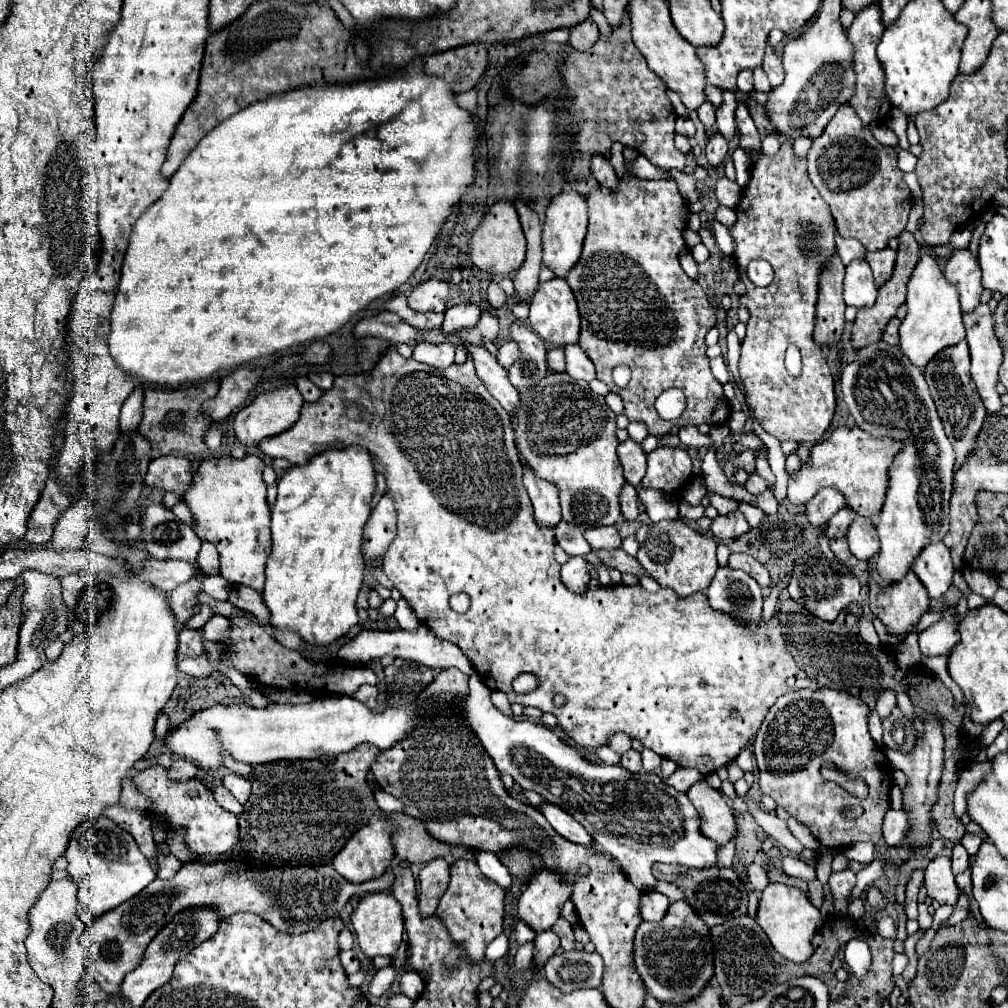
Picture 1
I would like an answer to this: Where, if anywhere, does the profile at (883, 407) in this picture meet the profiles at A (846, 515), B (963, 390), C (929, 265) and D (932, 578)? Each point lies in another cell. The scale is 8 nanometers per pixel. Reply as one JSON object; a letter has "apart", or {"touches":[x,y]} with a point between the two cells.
{"A":"apart","B":{"touches":[940,418]},"C":{"touches":[908,357]},"D":{"touches":[922,549]}}

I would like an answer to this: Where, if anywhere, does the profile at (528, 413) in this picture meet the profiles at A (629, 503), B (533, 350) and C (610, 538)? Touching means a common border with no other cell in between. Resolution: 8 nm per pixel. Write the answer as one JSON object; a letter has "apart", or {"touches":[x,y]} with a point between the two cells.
{"A":{"touches":[619,501]},"B":{"touches":[536,383]},"C":{"touches":[600,526]}}

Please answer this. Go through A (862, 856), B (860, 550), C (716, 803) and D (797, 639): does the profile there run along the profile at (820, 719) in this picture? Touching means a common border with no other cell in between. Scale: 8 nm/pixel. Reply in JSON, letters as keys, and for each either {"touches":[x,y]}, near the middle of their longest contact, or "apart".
{"A":{"touches":[857,842]},"B":"apart","C":"apart","D":{"touches":[851,693]}}

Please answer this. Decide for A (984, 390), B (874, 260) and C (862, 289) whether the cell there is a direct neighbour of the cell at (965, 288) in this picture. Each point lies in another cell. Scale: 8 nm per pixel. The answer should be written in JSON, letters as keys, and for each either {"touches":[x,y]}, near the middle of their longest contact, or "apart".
{"A":{"touches":[972,309]},"B":"apart","C":"apart"}

